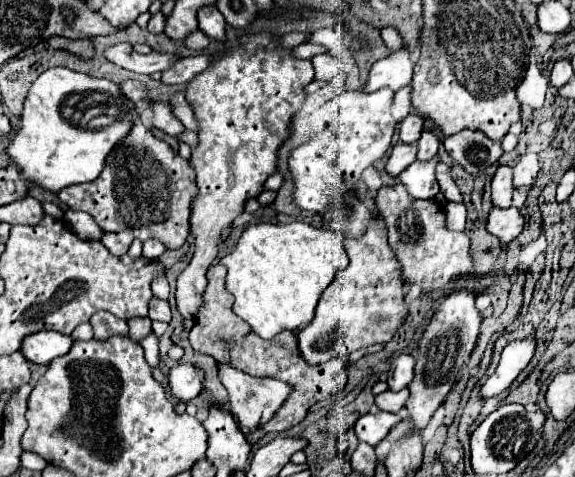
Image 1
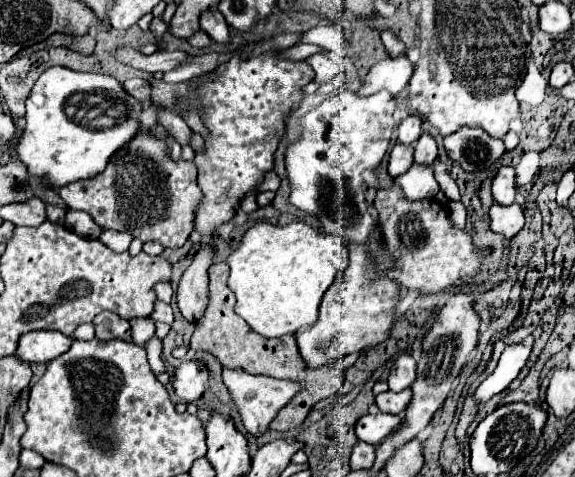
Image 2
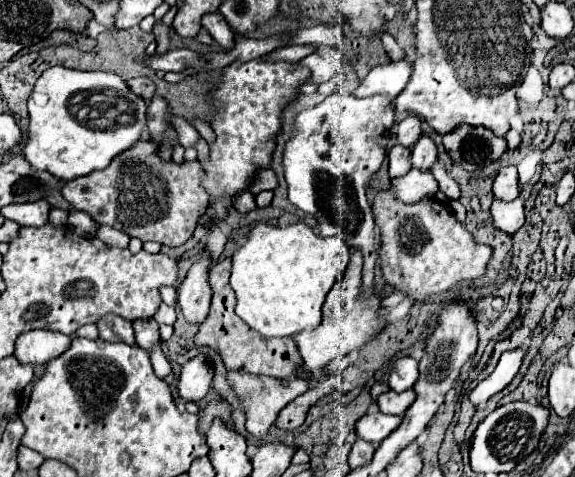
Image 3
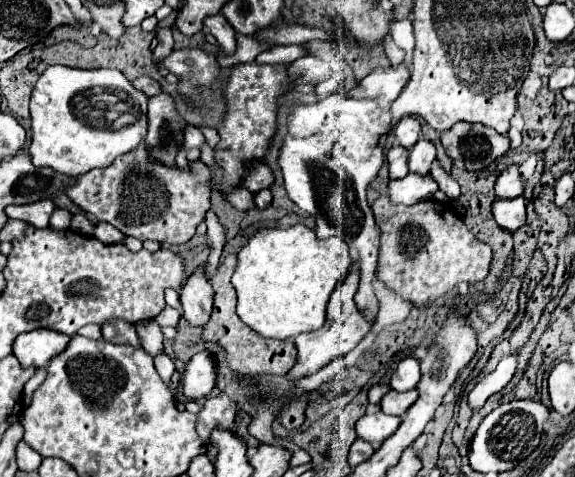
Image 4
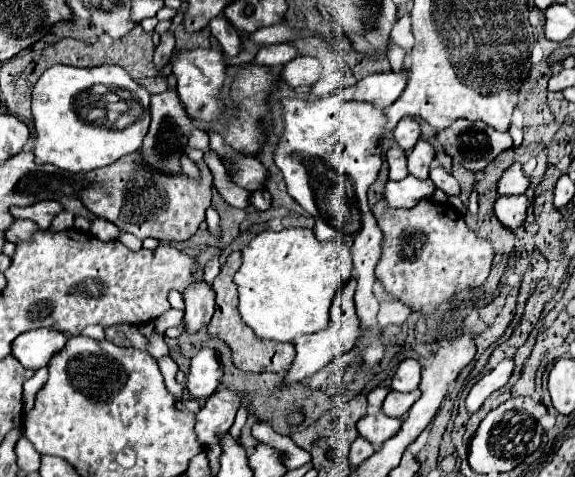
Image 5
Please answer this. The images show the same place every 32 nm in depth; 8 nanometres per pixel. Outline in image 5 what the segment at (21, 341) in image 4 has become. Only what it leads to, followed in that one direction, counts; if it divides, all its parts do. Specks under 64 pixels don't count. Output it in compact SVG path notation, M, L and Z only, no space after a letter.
M34 330L24 332L14 340L12 344L12 356L30 370L38 370L48 364L52 354L56 354L62 344L66 344L68 336L62 332L50 332L50 330Z

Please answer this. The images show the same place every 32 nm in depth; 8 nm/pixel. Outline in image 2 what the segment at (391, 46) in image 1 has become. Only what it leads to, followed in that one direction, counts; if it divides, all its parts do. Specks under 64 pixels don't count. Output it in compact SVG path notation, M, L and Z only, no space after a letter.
M384 30L382 32L382 42L384 42L384 46L386 46L386 50L388 50L390 56L402 56L402 54L406 54L404 42L400 42L392 32Z

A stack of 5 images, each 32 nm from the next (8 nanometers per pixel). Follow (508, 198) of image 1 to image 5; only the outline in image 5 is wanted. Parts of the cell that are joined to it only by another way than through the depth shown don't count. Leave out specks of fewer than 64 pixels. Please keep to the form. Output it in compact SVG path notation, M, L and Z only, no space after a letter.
M514 162L504 176L498 182L498 194L500 196L512 196L512 194L524 194L530 186L530 178L524 174L522 164Z

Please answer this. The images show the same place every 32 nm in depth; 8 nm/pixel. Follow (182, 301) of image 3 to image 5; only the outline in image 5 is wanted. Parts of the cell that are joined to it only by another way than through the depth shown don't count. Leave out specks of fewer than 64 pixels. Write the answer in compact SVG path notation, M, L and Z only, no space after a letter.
M206 282L192 284L184 292L184 302L186 302L184 328L186 328L188 334L196 334L214 316L214 308L216 308L214 290Z

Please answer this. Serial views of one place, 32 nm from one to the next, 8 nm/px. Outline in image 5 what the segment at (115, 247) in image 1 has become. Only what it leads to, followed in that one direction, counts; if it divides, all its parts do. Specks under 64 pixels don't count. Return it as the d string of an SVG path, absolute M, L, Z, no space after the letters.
M94 218L94 220L90 222L90 234L96 236L98 240L104 240L104 242L116 240L116 238L118 238L118 232L120 232L118 226L116 226L116 224L110 224L108 220Z

